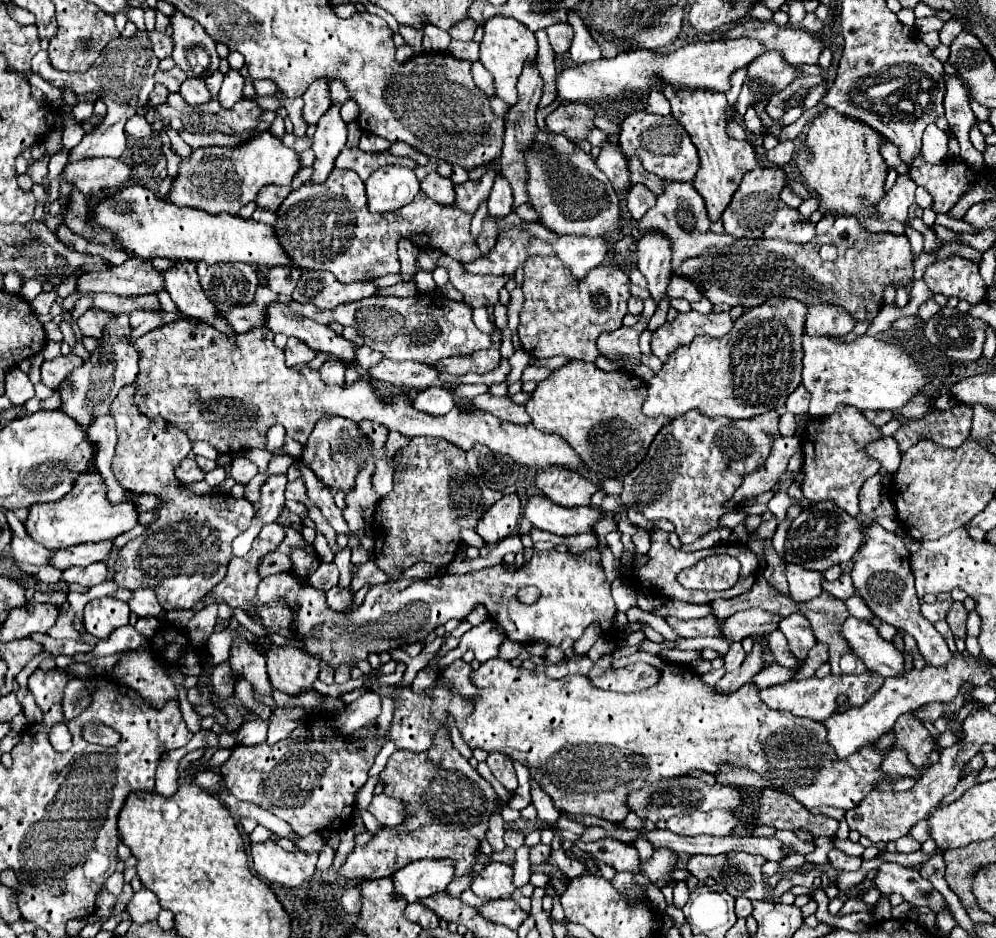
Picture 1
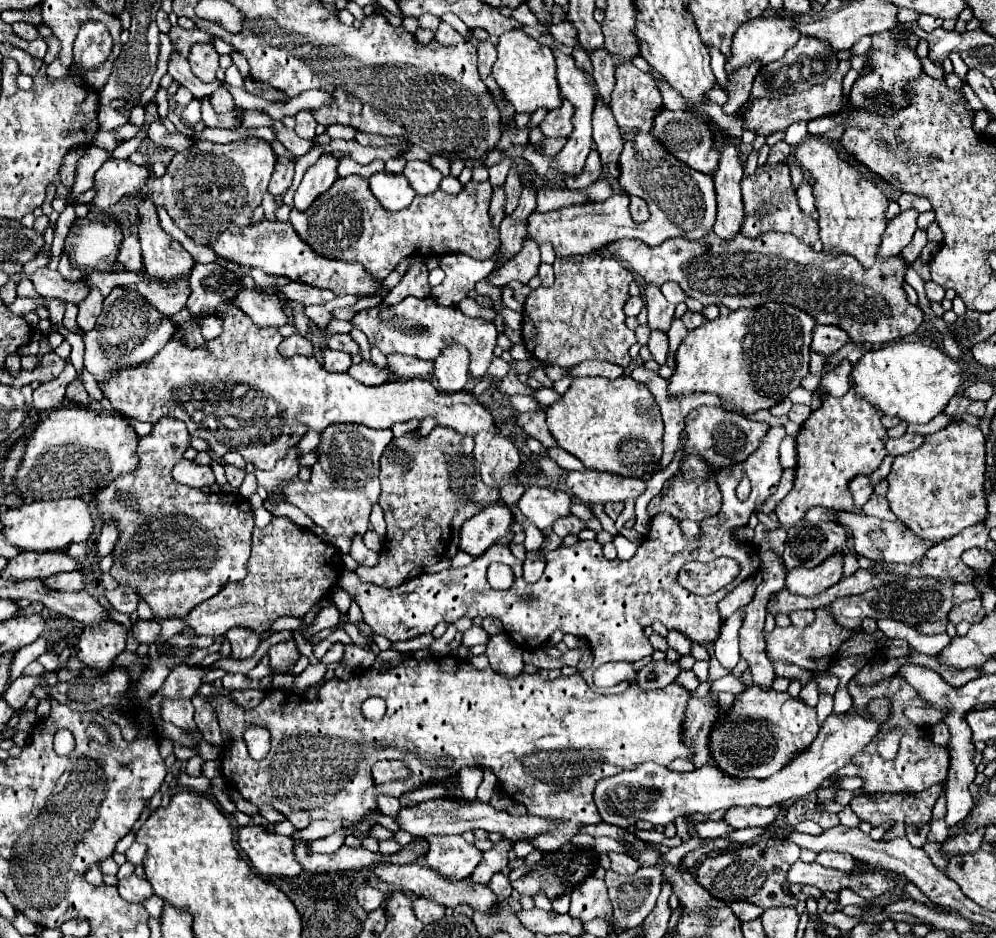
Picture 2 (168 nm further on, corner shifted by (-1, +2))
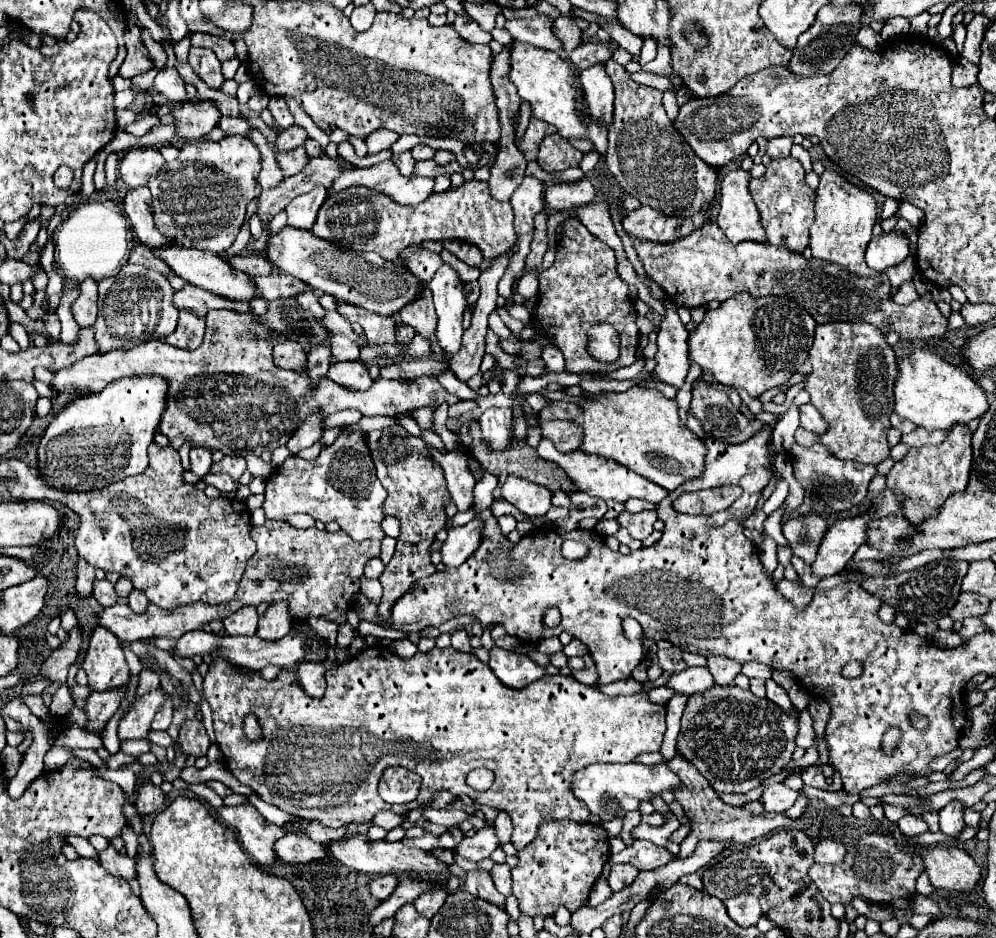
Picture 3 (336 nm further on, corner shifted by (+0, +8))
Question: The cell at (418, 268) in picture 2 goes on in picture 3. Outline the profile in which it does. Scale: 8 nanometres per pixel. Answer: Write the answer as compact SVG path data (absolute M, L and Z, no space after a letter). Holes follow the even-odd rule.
M425 287L421 297L417 301L413 301L411 305L401 309L401 319L405 325L411 325L419 335L423 335L425 339L429 337L433 341L431 349L435 355L439 355L439 343L435 339L435 323L437 323L437 315L435 315L435 307L431 301L431 291Z

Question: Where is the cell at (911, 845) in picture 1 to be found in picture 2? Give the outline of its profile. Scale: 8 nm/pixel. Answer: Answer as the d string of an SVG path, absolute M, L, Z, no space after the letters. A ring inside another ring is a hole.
M924 823L924 825L908 825L908 827L906 827L906 839L908 839L914 847L924 847L928 831L930 831L930 825L928 825L928 823Z

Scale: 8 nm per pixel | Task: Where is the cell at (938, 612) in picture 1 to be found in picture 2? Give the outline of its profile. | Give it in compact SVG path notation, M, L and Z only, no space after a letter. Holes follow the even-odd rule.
M966 583L966 585L956 585L954 587L954 605L960 605L960 603L964 603L964 601L970 601L970 599L976 599L976 597L980 597L980 593L978 593L978 589L976 587L972 587L970 583Z

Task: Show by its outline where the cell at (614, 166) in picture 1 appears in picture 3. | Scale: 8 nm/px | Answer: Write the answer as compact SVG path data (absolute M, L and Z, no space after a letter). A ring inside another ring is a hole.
M597 63L581 71L581 83L593 119L601 119L609 127L613 123L613 85L605 73L605 65Z

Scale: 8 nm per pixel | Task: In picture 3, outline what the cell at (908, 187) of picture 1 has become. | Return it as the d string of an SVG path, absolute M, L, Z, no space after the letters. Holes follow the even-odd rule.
M899 231L883 233L881 237L873 237L867 245L865 261L873 271L883 271L887 267L895 267L903 263L909 255L909 241Z

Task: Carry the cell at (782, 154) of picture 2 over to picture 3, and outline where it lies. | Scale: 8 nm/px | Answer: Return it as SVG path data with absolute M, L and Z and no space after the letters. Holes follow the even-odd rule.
M775 137L769 141L767 145L767 155L771 159L777 159L777 157L787 157L789 151L793 147L793 139L791 137Z

